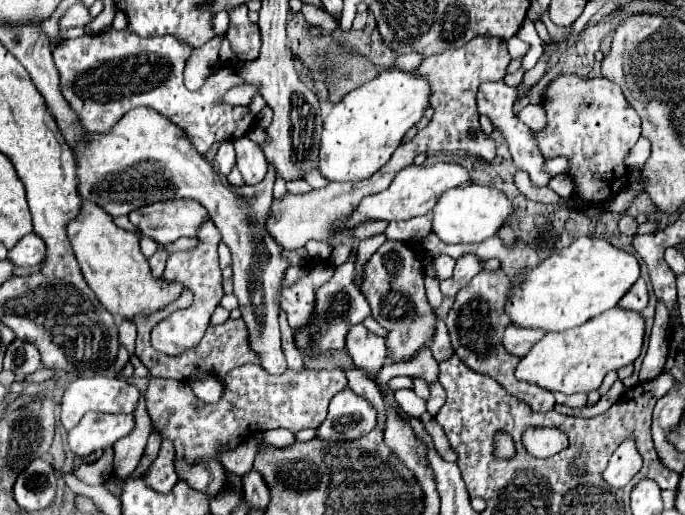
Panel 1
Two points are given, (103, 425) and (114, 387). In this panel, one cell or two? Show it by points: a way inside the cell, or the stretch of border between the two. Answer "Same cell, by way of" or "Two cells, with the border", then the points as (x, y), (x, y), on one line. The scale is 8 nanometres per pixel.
Two cells, with the border (65, 432), (77, 426), (78, 421), (81, 421), (81, 418), (90, 411), (105, 413), (106, 415), (129, 415), (133, 413)

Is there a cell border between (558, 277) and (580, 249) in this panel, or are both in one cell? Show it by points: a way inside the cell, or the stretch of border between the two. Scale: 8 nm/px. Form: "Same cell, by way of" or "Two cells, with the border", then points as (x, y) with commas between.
Same cell, by way of (567, 261)

